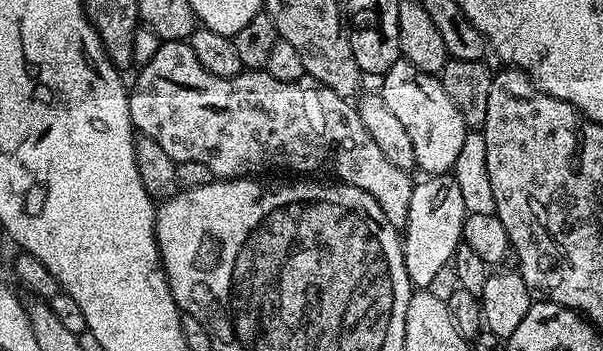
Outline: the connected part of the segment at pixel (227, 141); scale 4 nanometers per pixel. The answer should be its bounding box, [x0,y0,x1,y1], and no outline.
[128,42,414,228]

